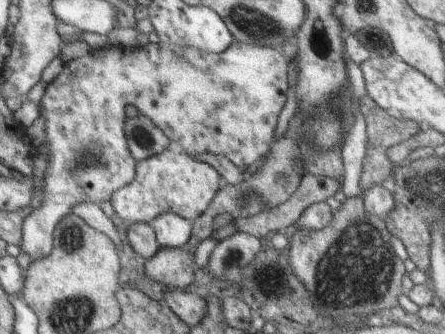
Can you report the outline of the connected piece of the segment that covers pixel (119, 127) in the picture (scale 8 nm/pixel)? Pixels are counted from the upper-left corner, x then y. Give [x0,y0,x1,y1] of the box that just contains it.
[21,41,289,262]

